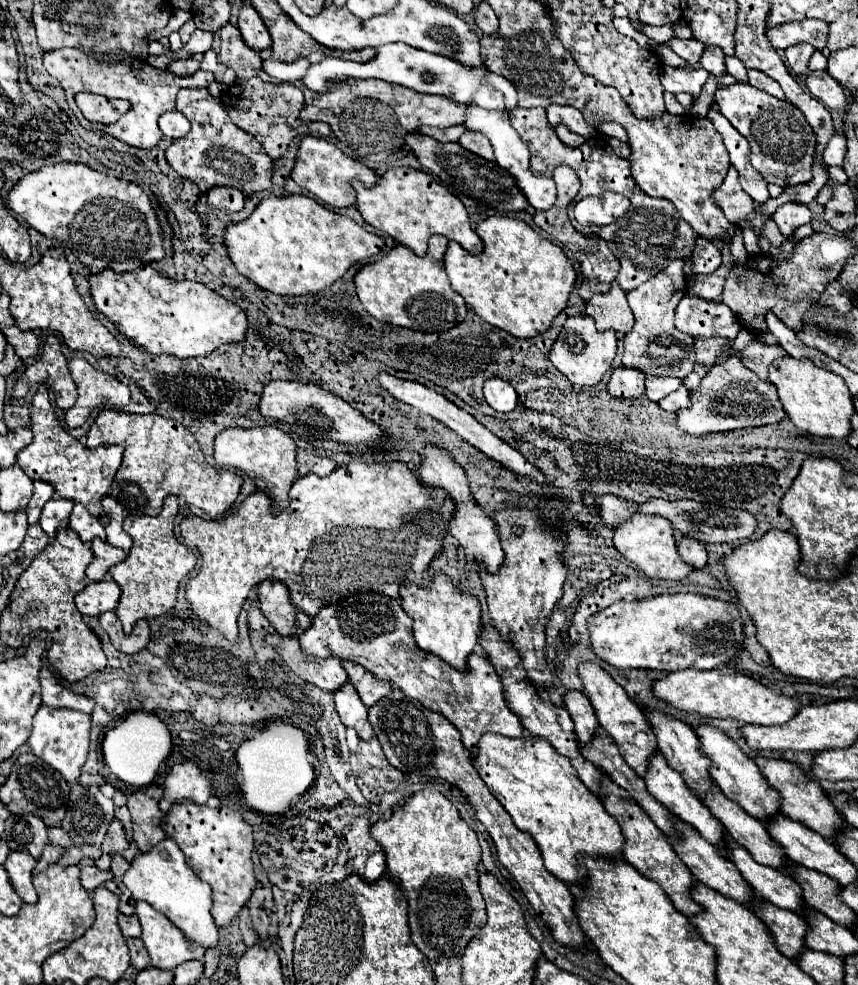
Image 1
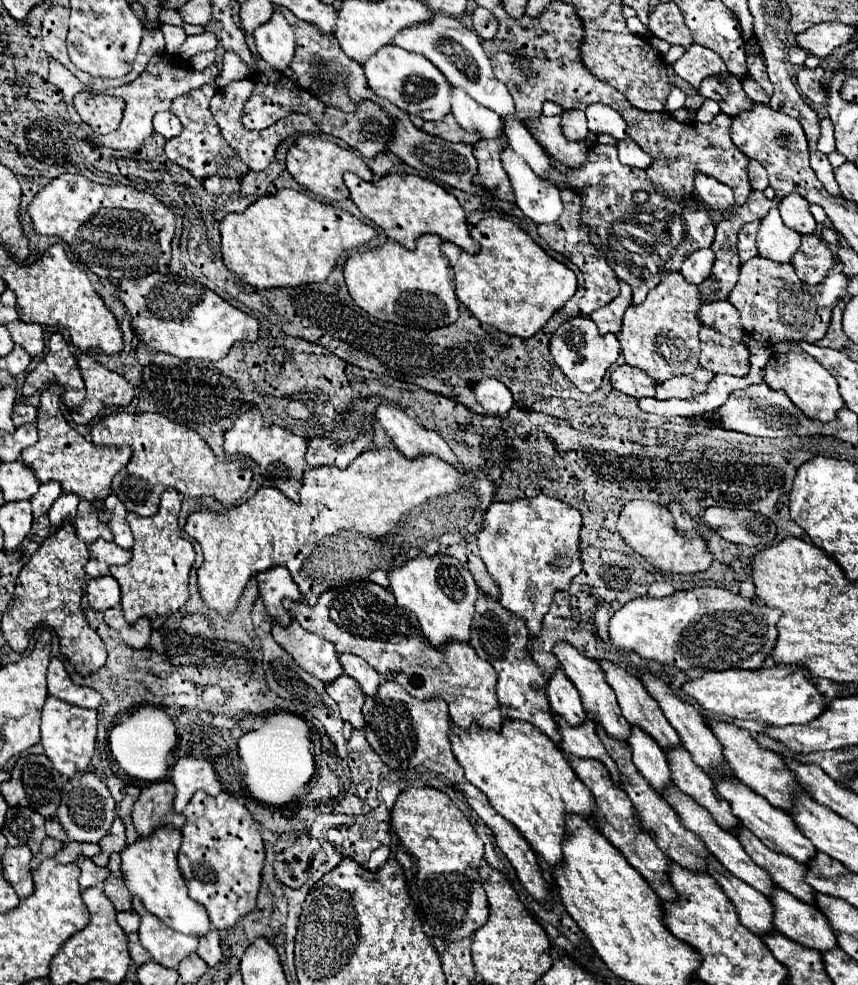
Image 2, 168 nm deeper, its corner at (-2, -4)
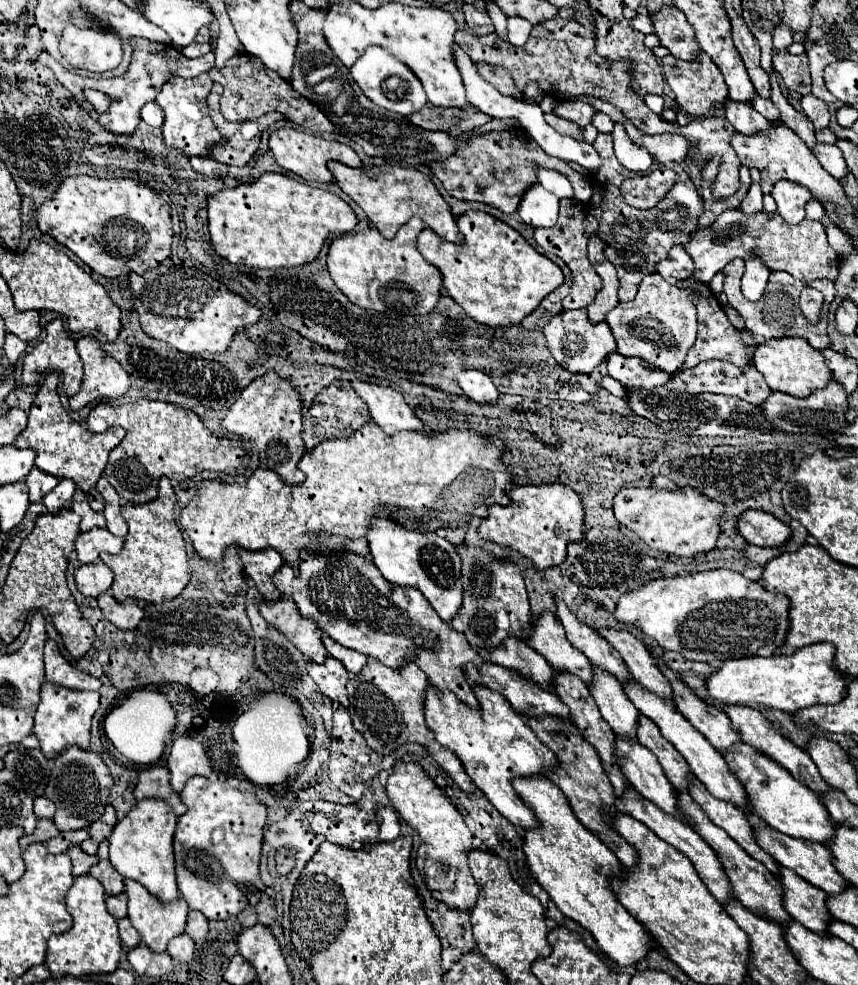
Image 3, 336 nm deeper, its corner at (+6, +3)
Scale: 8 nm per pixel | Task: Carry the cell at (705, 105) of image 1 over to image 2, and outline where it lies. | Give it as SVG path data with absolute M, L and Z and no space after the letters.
M708 99L708 101L704 101L704 105L698 109L698 113L696 113L696 121L700 121L700 123L710 123L718 113L720 113L718 103L712 101L712 99Z

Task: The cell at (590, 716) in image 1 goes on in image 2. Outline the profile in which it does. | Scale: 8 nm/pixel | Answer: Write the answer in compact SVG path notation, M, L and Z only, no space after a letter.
M562 669L554 671L548 687L544 687L544 693L550 699L550 709L564 717L570 725L580 725L586 719L578 691L570 685L570 679L562 673Z

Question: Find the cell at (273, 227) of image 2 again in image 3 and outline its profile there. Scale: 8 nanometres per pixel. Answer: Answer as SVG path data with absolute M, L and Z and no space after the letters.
M264 174L250 184L220 190L208 198L208 228L216 254L232 264L254 268L310 264L332 232L352 232L356 224L354 210L340 196L282 174Z

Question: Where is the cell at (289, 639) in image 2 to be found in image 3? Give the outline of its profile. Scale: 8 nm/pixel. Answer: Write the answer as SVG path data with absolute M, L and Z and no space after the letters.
M282 596L276 604L262 604L260 606L262 618L272 624L276 630L282 630L282 634L310 660L310 662L324 662L328 652L322 644L322 630L308 618L302 618L298 614L298 608L294 606L292 598Z

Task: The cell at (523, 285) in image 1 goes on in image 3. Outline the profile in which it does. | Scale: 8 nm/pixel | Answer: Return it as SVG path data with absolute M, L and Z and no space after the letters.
M470 210L458 218L458 228L466 238L464 244L450 244L434 230L424 228L418 236L418 248L426 260L440 268L446 292L476 322L486 326L520 324L538 308L544 296L564 282L562 270L536 252L506 222L482 210Z

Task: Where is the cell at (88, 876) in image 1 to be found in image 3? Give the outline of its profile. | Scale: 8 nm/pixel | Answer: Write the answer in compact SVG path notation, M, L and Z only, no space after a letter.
M70 846L68 856L72 858L72 876L88 874L88 870L96 864L96 856L90 856L90 854L82 852L80 846Z

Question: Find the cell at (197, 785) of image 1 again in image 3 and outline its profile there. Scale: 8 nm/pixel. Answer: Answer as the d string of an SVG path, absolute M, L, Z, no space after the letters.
M180 736L172 742L170 754L168 754L168 768L170 768L170 784L174 792L182 792L190 776L208 778L212 772L210 760L202 744L188 736Z

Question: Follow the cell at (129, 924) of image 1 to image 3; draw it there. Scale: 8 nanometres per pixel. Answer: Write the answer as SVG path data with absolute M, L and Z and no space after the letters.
M118 894L118 896L108 896L106 898L106 906L108 906L108 912L116 918L116 920L122 920L126 918L126 894Z

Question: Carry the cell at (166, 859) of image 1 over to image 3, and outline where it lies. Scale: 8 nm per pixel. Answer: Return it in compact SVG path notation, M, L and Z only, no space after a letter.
M146 798L136 802L134 808L122 818L112 834L110 834L110 862L112 866L130 880L140 882L152 896L156 896L162 904L170 904L178 898L178 886L174 876L174 852L172 852L172 836L176 830L176 814L170 812L162 800Z

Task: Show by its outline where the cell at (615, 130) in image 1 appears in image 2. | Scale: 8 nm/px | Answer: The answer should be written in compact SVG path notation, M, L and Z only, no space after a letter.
M594 103L584 113L588 117L588 129L590 131L594 131L594 133L608 133L608 135L616 137L618 141L628 137L626 121L618 113L614 113L612 107L606 107L602 103Z

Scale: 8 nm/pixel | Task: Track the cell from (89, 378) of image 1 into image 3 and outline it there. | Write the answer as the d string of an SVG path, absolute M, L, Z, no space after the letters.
M80 338L76 342L76 350L84 364L84 382L80 392L70 398L70 410L80 410L94 400L116 400L128 392L128 374L112 356L104 354L96 338Z

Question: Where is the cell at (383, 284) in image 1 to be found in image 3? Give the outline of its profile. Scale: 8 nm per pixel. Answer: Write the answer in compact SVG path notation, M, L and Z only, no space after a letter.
M412 218L392 240L386 240L376 228L336 238L328 252L328 272L332 280L356 306L384 312L390 310L390 300L394 300L408 306L412 304L412 310L420 316L430 314L440 300L442 272L416 248L416 238L422 228L426 228L426 224L418 218Z

